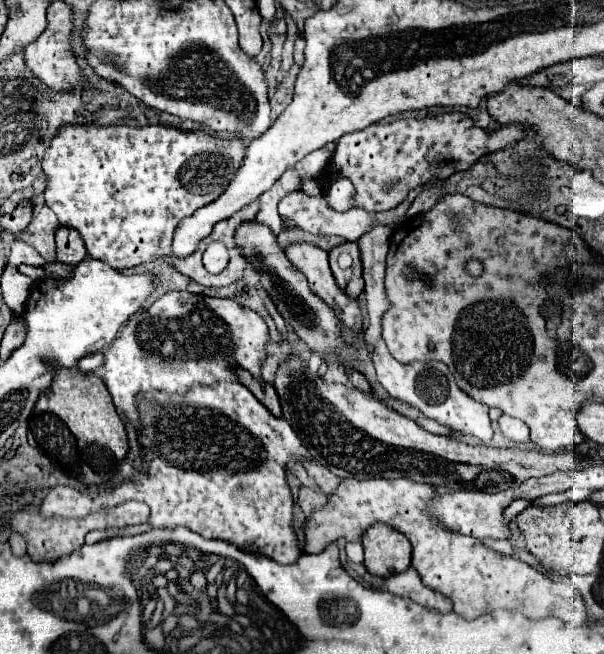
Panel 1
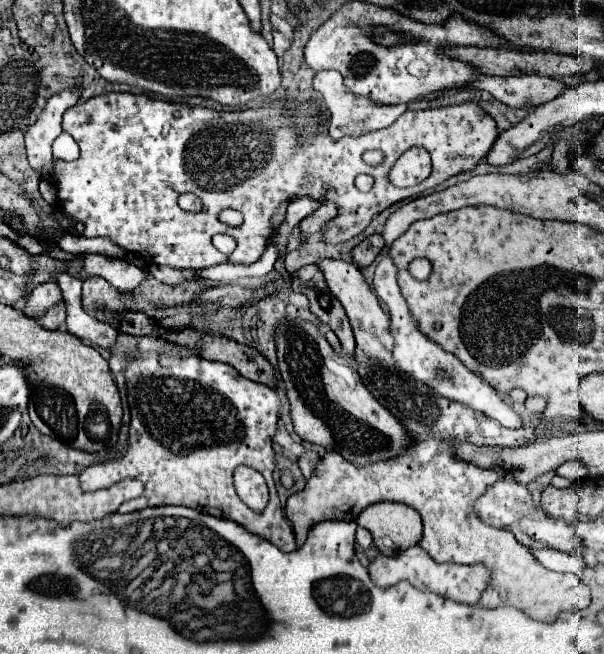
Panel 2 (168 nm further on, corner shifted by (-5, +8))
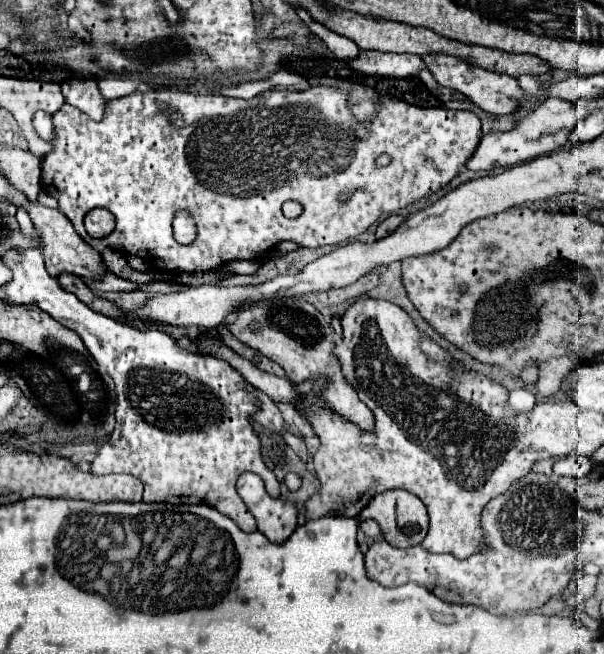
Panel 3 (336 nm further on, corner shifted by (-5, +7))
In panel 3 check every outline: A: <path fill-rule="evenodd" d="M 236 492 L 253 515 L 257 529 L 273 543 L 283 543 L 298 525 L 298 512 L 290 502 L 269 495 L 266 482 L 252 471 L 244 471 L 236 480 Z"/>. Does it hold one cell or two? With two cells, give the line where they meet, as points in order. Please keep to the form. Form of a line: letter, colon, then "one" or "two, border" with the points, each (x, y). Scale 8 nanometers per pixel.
A: one

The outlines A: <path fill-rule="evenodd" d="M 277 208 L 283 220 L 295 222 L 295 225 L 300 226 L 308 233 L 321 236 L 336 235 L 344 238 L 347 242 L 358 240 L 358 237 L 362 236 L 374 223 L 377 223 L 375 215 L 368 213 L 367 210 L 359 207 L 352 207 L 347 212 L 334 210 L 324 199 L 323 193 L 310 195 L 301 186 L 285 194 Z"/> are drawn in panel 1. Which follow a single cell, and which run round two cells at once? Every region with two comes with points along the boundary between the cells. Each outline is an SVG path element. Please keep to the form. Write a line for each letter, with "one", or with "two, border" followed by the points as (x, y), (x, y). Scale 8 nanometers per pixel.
A: one

